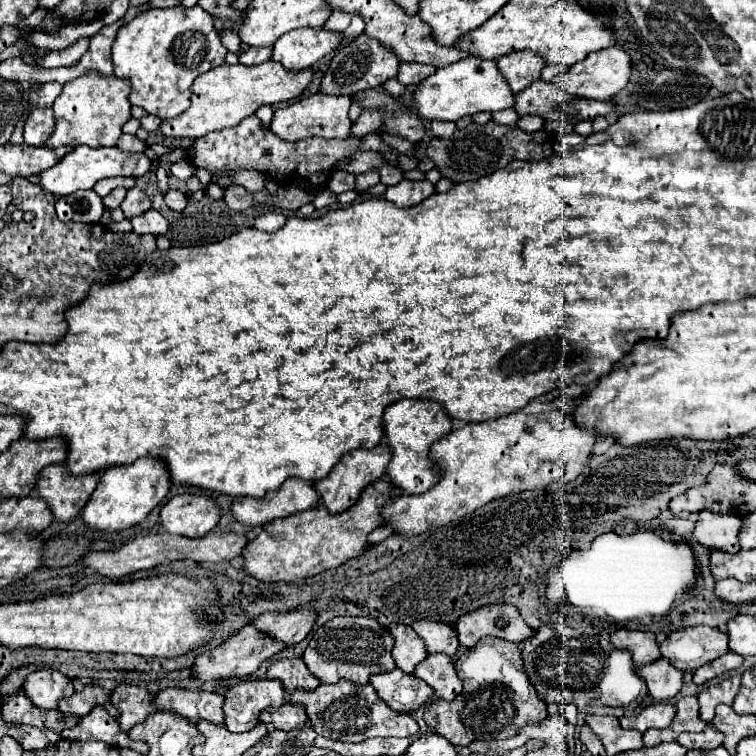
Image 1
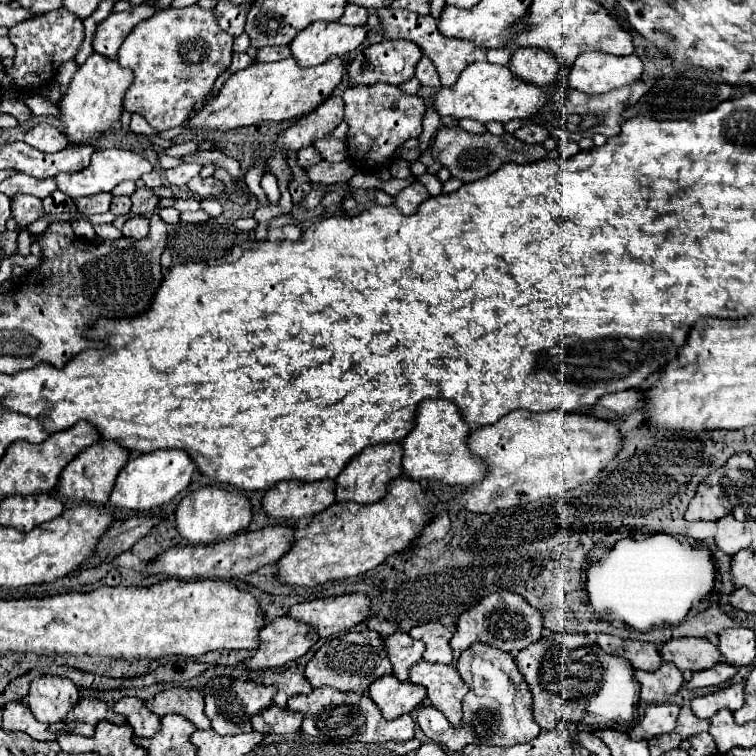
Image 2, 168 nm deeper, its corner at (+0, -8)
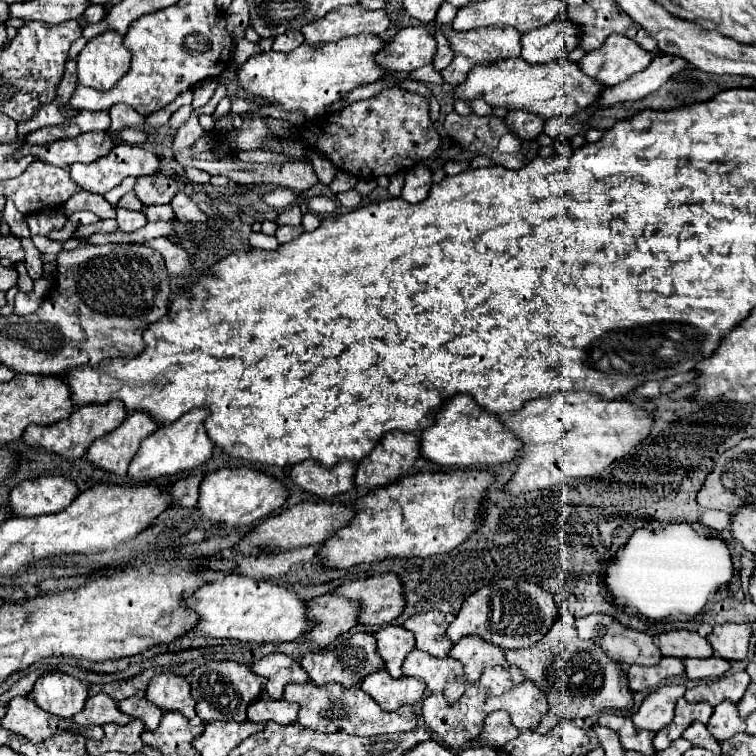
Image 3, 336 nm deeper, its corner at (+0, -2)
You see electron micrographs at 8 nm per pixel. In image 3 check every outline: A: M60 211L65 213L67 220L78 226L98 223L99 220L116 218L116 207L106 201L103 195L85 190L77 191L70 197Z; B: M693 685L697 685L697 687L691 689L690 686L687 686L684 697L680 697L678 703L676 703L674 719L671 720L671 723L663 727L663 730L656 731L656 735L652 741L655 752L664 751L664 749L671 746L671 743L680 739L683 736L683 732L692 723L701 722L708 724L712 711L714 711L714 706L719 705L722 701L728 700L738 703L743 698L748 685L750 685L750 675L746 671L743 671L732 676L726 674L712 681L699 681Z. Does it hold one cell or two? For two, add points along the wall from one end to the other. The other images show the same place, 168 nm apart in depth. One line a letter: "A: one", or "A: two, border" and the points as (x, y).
A: two, border (67, 216), (71, 212), (85, 209), (94, 213), (100, 219)
B: two, border (683, 697), (691, 702), (705, 701), (713, 706)

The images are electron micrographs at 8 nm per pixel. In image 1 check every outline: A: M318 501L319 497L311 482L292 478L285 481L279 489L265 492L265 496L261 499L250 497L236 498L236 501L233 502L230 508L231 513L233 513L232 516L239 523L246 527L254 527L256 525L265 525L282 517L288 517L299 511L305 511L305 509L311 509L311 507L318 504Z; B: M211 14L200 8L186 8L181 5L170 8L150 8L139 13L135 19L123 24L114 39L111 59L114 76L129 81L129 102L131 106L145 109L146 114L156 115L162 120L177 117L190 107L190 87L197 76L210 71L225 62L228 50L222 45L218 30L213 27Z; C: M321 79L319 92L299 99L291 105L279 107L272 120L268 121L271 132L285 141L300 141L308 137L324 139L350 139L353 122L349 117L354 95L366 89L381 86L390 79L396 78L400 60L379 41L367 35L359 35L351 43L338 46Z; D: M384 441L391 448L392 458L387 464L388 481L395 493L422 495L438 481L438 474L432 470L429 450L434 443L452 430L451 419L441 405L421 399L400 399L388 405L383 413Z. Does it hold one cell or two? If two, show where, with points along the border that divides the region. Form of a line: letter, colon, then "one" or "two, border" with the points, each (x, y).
A: one
B: one
C: two, border (319, 92), (348, 95), (352, 99)
D: one

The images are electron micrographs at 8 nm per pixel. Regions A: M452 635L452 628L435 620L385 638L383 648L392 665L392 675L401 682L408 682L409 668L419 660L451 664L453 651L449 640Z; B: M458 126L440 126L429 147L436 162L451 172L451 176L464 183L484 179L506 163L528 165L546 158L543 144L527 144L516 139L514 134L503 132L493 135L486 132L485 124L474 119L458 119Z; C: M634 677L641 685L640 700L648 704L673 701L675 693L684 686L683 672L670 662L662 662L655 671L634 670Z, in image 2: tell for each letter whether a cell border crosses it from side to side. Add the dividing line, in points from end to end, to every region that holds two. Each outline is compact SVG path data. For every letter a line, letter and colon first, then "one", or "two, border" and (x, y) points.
A: two, border (408, 632), (410, 636), (424, 644), (422, 659)
B: two, border (457, 126), (474, 133), (485, 132)
C: one

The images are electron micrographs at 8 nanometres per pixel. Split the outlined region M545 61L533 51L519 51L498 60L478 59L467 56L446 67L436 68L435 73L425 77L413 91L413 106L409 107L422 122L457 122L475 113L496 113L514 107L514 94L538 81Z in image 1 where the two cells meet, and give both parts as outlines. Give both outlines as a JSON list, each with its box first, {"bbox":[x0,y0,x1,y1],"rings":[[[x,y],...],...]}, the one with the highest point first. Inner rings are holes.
[{"bbox":[496,51,545,94],"rings":[[[533,51],[510,53],[496,60],[499,72],[513,94],[520,93],[534,81],[538,81],[545,64],[543,57]]]},{"bbox":[409,56,514,122],"rings":[[[467,56],[446,67],[436,68],[435,73],[425,77],[413,91],[413,106],[409,107],[422,122],[457,122],[475,113],[496,113],[514,107],[514,94],[499,72],[496,60]]]}]

